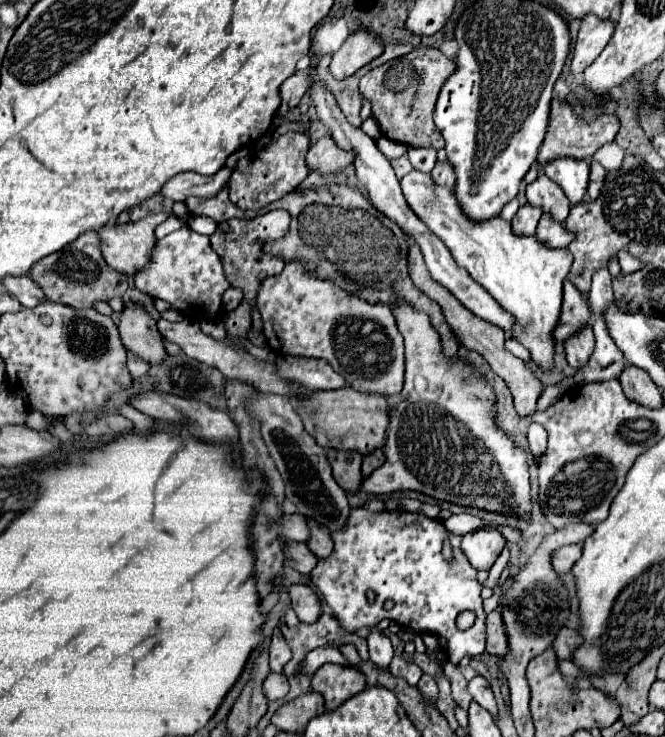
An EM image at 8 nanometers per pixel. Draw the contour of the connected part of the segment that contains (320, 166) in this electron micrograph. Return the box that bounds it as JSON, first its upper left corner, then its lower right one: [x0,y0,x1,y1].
[306,136,354,174]

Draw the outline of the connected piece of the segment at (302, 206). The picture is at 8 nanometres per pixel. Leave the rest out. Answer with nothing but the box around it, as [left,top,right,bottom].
[184,184,458,354]

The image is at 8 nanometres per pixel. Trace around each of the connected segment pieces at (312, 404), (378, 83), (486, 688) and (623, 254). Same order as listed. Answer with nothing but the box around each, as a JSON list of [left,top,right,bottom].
[[296,388,388,456],[360,48,454,148],[468,676,498,716],[618,250,646,274]]

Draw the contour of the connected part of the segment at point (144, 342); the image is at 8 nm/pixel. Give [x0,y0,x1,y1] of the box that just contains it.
[118,304,166,364]

